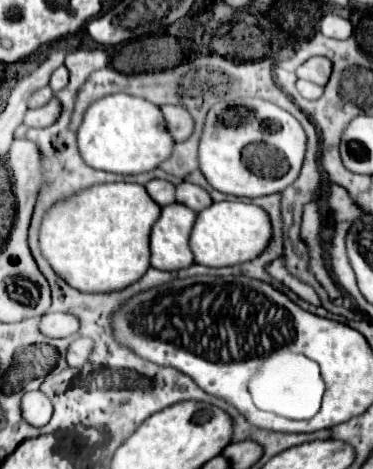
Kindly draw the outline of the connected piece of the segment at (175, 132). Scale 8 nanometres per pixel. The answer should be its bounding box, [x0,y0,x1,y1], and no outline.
[161,105,193,141]

